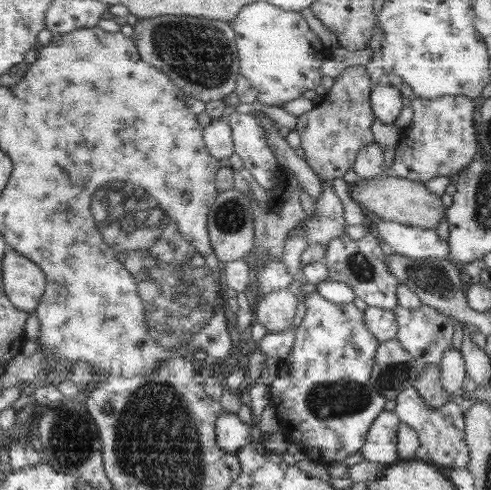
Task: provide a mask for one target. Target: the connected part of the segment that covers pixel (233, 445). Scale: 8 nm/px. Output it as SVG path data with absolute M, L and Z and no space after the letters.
M221 413L216 419L216 442L223 451L237 454L239 448L249 443L249 427L234 413Z

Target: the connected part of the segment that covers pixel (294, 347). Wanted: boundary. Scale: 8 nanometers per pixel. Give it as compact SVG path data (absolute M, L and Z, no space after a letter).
M317 291L305 294L303 301L306 308L304 316L299 325L293 329L294 342L291 345L289 355L285 359L279 360L277 378L268 386L268 400L275 407L275 414L278 416L278 426L289 442L299 444L307 458L324 466L332 462L342 462L346 456L351 456L359 451L359 448L365 444L369 426L371 426L375 417L383 411L386 398L376 393L371 384L369 384L369 378L371 378L370 368L373 365L378 340L365 327L365 323L363 323L363 311L356 308L352 302L337 304L333 303L333 301L325 300Z

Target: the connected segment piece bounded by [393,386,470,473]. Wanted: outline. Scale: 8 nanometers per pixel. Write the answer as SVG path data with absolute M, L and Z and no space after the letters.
M412 386L405 387L394 398L393 412L401 423L410 426L418 436L421 448L425 448L429 462L440 468L444 473L451 468L466 468L469 462L469 447L465 443L465 429L463 429L463 407L455 402L447 401L443 408L429 408L421 395Z

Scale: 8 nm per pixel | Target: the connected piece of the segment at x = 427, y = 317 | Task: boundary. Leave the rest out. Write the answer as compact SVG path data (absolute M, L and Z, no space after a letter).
M421 303L417 308L406 309L399 305L393 308L397 323L396 339L401 347L414 359L425 364L438 364L445 349L452 346L454 321L439 313L437 309Z

